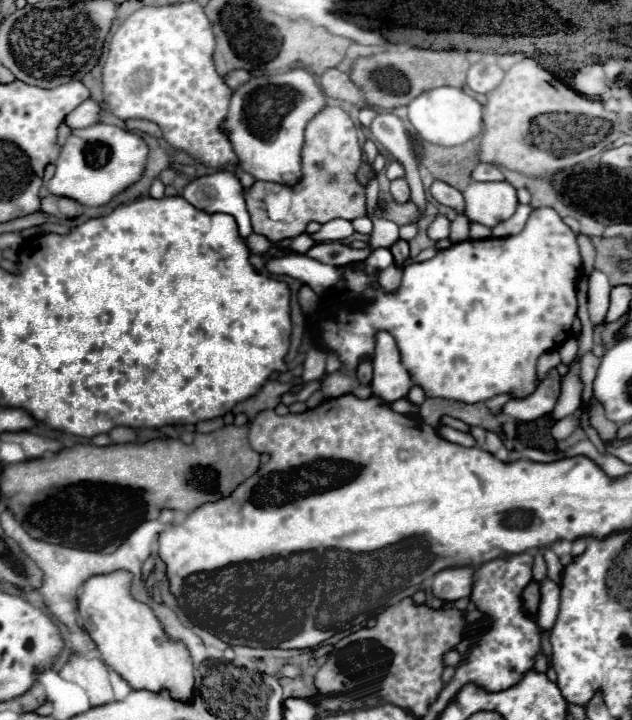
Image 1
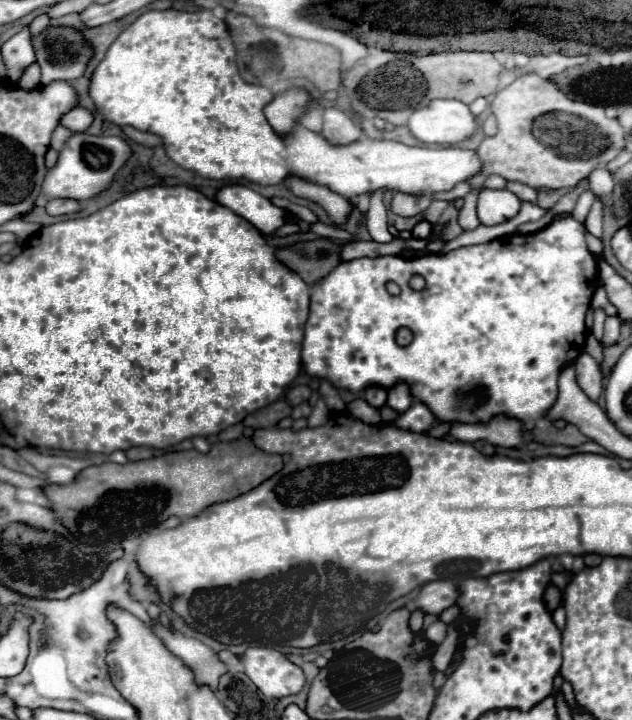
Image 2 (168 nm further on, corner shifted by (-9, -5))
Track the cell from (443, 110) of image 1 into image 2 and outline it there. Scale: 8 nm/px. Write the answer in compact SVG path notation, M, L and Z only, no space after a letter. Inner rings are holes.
M435 99L427 107L413 111L413 115L407 121L407 127L413 133L413 137L425 145L455 145L475 133L477 119L471 115L469 107L461 101Z

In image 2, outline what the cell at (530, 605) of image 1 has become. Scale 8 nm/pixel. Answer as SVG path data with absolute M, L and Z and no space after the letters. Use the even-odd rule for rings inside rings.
M549 585L543 599L545 599L547 609L549 609L549 611L555 611L555 609L561 605L561 601L563 601L563 593L561 593L561 589L557 589L555 585Z

